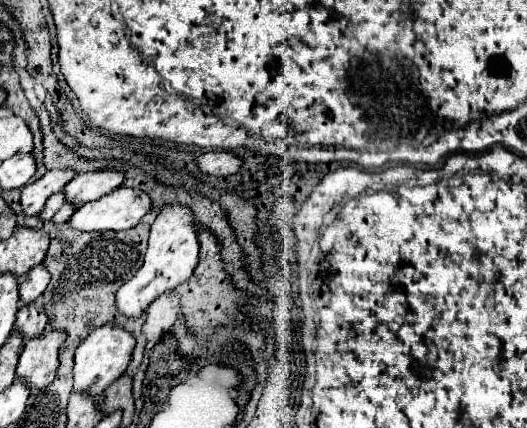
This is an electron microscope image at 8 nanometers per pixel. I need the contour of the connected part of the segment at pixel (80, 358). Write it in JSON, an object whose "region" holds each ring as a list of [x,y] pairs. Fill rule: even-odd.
{"region":[[[106,324],[102,328],[96,328],[76,350],[74,354],[74,386],[72,392],[86,392],[92,398],[98,398],[114,380],[118,380],[118,376],[122,376],[126,372],[126,366],[130,362],[132,356],[132,348],[134,348],[136,340],[130,332]]]}

